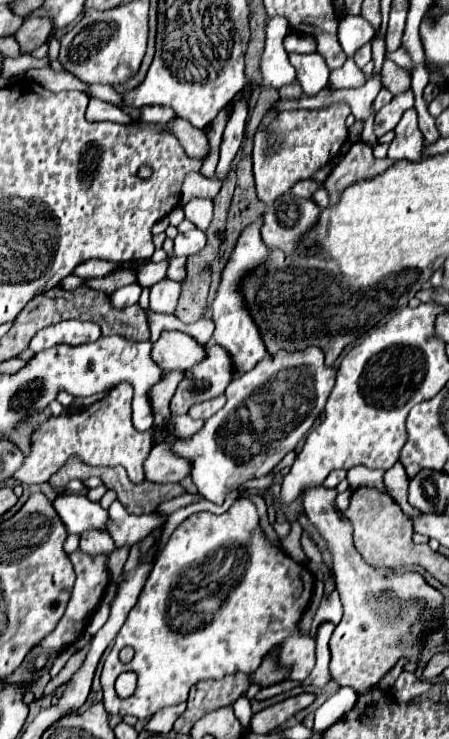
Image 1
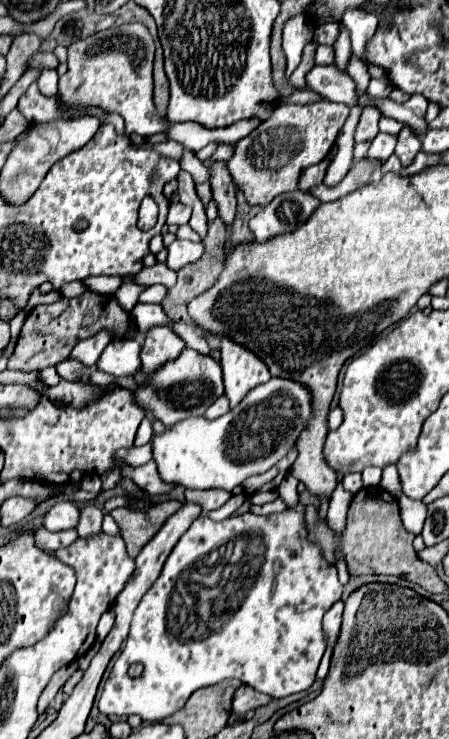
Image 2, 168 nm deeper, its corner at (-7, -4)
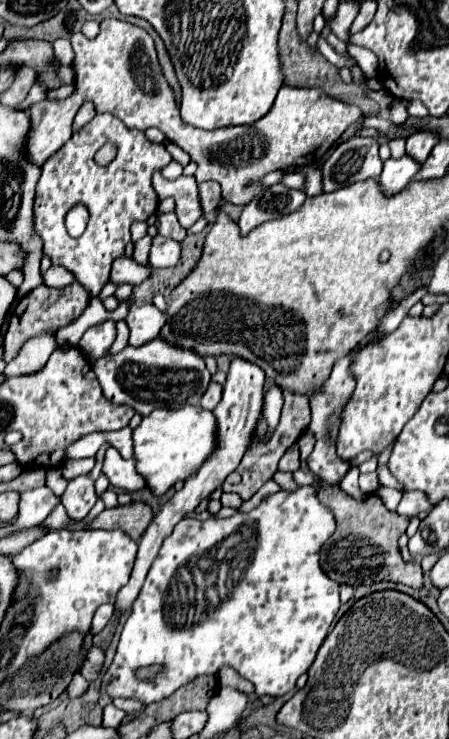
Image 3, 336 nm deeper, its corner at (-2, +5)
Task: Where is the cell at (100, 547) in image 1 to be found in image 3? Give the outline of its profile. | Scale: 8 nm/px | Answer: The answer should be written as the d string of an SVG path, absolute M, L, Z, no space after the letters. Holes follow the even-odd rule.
M90 475L70 479L64 495L60 497L60 503L66 507L68 517L72 517L74 521L82 521L90 513L96 501L98 495L94 491L94 481Z

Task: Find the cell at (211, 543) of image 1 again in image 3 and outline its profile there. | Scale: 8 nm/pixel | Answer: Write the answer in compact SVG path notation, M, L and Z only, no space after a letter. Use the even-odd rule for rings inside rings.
M298 487L296 491L284 491L280 489L278 493L266 495L262 499L262 503L252 509L250 513L236 513L228 519L182 519L174 533L162 543L158 557L154 559L150 573L140 589L138 599L134 601L134 609L132 615L128 617L122 635L120 635L120 643L118 643L118 651L114 657L114 663L110 665L110 669L106 671L104 679L102 679L102 691L108 693L112 699L116 697L134 697L138 701L142 701L144 705L166 699L168 695L172 695L178 687L182 687L184 683L190 683L194 677L198 675L212 675L216 673L222 665L230 665L234 667L244 679L248 679L254 685L254 693L258 697L270 695L270 697L280 697L288 691L294 689L296 679L308 671L308 667L312 665L316 651L320 649L322 641L326 639L330 625L340 609L340 599L338 599L338 583L332 583L332 579L328 579L324 575L324 571L320 569L320 547L324 545L324 541L334 533L334 515L328 507L324 507L318 497L316 497L316 489L314 487ZM150 665L162 665L162 671L158 671L154 677L150 679L138 679L136 677L136 669L140 667L150 667Z

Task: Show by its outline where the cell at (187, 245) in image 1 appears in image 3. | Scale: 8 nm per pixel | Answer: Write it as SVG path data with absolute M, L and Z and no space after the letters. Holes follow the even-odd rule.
M154 237L148 263L150 267L172 267L180 259L180 243L166 239L166 237Z

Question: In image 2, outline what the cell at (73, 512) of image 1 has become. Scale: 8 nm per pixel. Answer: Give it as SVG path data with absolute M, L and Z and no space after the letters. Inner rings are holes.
M63 500L57 502L47 514L45 514L45 522L43 526L49 532L63 532L63 530L71 530L77 528L77 522L81 518L81 510L75 502L71 500Z

